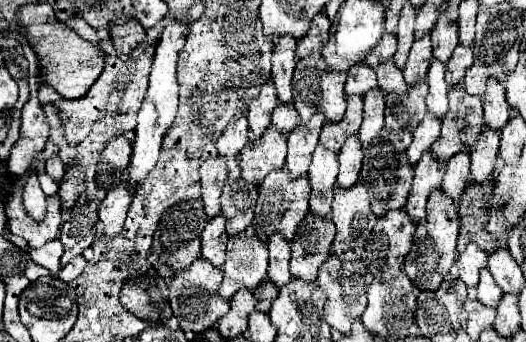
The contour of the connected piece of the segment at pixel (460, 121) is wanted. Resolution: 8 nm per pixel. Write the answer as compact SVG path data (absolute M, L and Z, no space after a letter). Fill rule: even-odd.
M463 84L449 90L449 112L441 120L441 134L431 146L439 162L449 162L459 150L475 146L483 130L483 108L479 96L469 96Z

